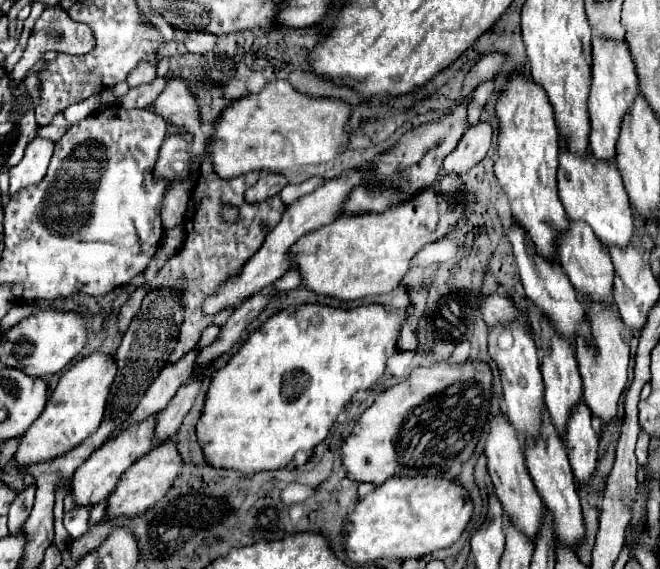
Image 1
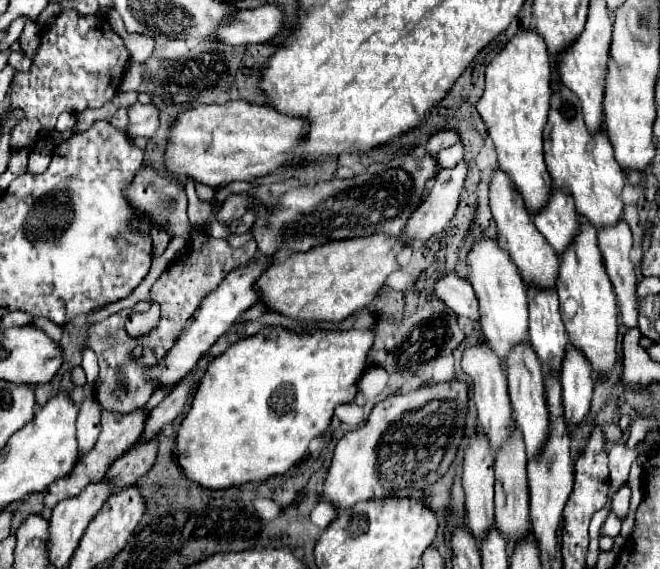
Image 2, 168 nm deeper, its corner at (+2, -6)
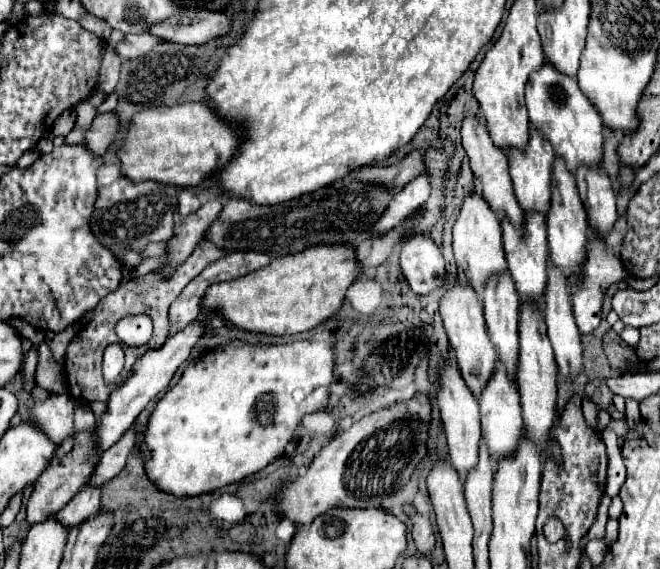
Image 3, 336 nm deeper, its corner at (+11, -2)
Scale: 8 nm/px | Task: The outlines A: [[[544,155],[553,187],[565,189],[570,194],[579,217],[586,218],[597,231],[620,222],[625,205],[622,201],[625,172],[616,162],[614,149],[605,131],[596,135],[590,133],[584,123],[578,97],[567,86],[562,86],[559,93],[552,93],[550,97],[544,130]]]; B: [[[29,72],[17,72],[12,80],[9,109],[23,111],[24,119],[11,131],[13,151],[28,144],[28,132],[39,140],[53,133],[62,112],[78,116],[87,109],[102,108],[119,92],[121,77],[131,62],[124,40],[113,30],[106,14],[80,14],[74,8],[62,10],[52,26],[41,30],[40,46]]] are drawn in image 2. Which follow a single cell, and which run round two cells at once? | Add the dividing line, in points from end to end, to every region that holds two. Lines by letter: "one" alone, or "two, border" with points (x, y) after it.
A: one
B: one

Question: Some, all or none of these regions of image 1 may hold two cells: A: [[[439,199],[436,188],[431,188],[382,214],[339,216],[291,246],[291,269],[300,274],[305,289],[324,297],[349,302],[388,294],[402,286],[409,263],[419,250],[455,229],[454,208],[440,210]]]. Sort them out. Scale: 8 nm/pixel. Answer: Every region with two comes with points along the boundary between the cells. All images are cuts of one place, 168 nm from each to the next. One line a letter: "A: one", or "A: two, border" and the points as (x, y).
A: one

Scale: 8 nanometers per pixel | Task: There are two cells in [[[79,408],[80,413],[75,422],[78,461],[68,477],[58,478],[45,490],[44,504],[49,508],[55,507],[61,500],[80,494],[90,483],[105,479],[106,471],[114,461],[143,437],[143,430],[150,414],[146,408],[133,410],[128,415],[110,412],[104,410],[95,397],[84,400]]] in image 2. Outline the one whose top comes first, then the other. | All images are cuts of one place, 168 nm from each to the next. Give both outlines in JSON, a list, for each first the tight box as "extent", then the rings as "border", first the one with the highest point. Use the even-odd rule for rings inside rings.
[{"extent":[75,397,103,457],"border":[[[89,397],[79,405],[80,413],[75,422],[76,441],[79,457],[94,448],[101,430],[101,410],[103,408],[95,397]]]},{"extent":[44,408,150,508],"border":[[[146,408],[133,410],[128,415],[101,410],[101,430],[94,448],[88,454],[78,457],[78,461],[75,462],[74,469],[71,470],[68,477],[58,478],[48,486],[48,489],[45,490],[44,504],[53,508],[61,500],[80,494],[90,483],[105,479],[106,471],[114,461],[121,457],[121,454],[126,453],[126,450],[133,446],[140,437],[143,437],[149,414],[150,412]]]}]

